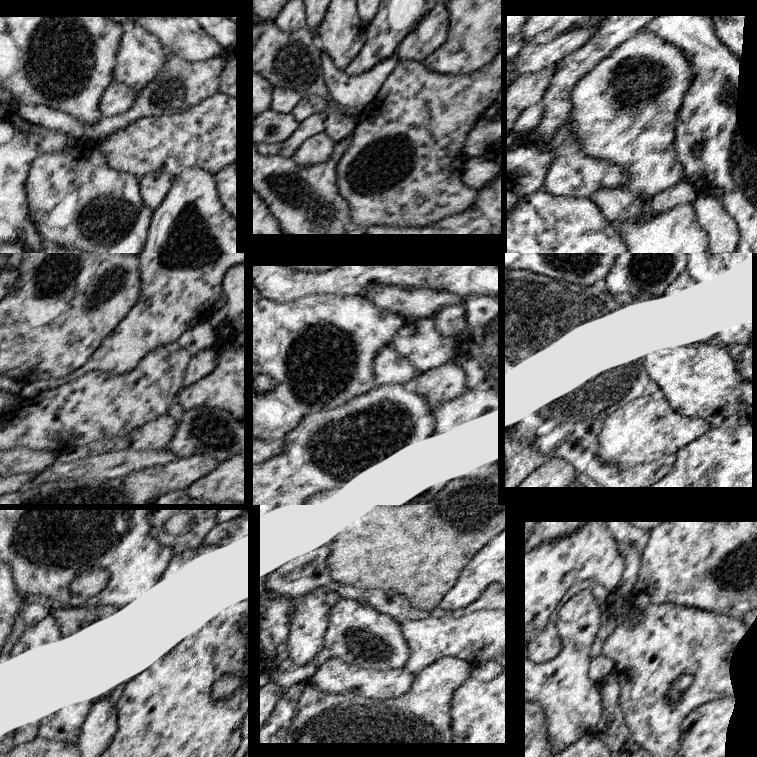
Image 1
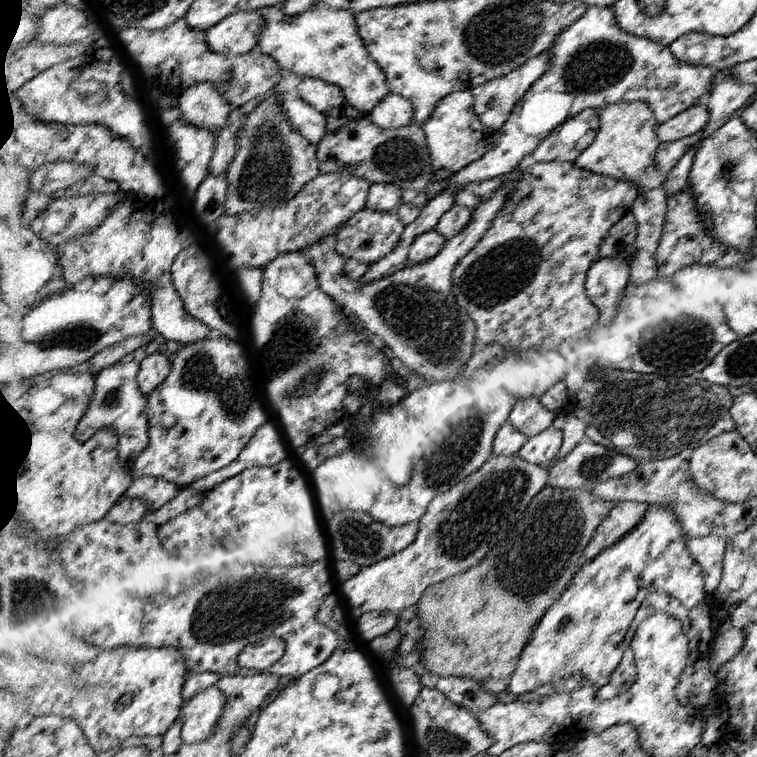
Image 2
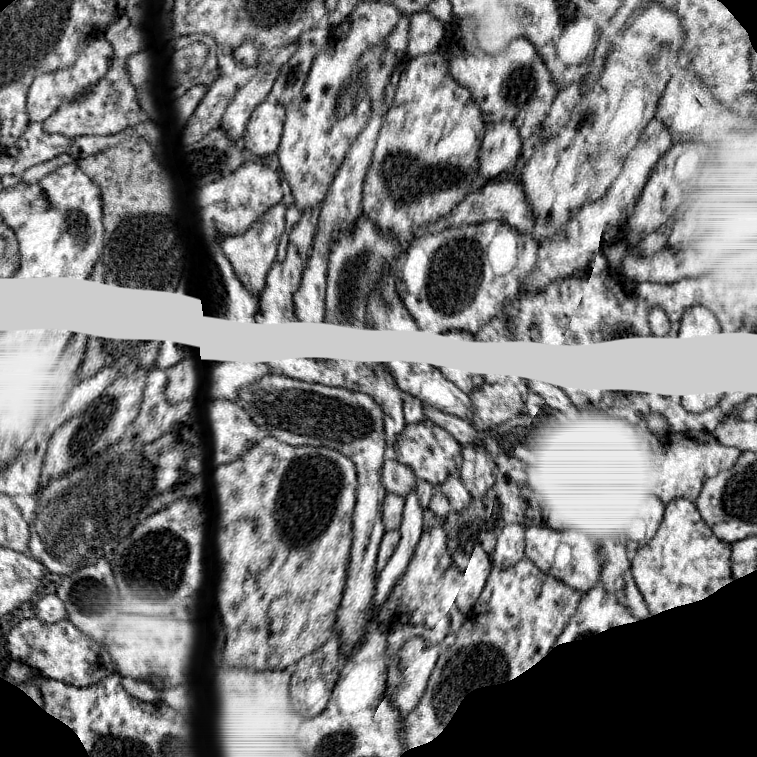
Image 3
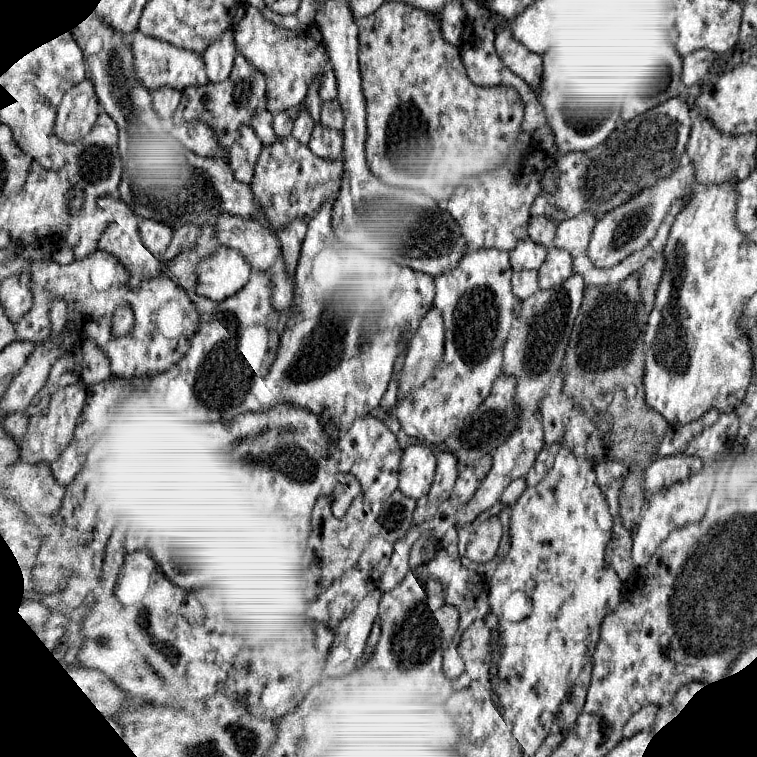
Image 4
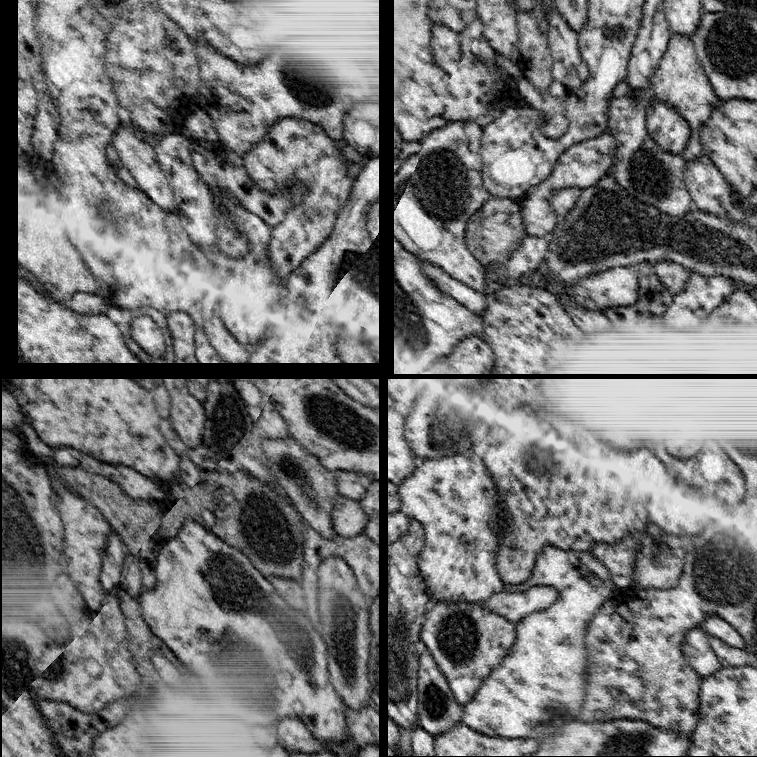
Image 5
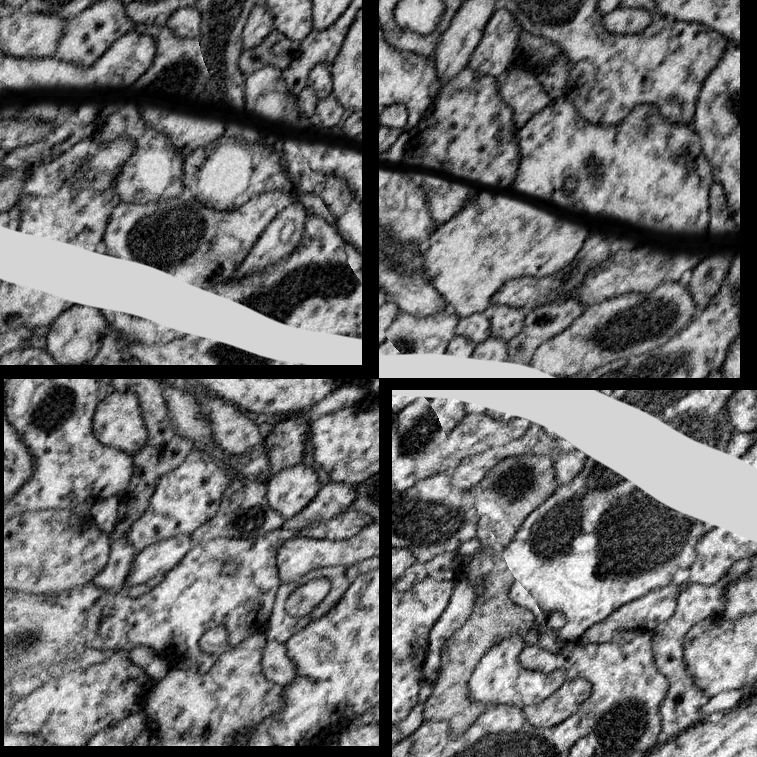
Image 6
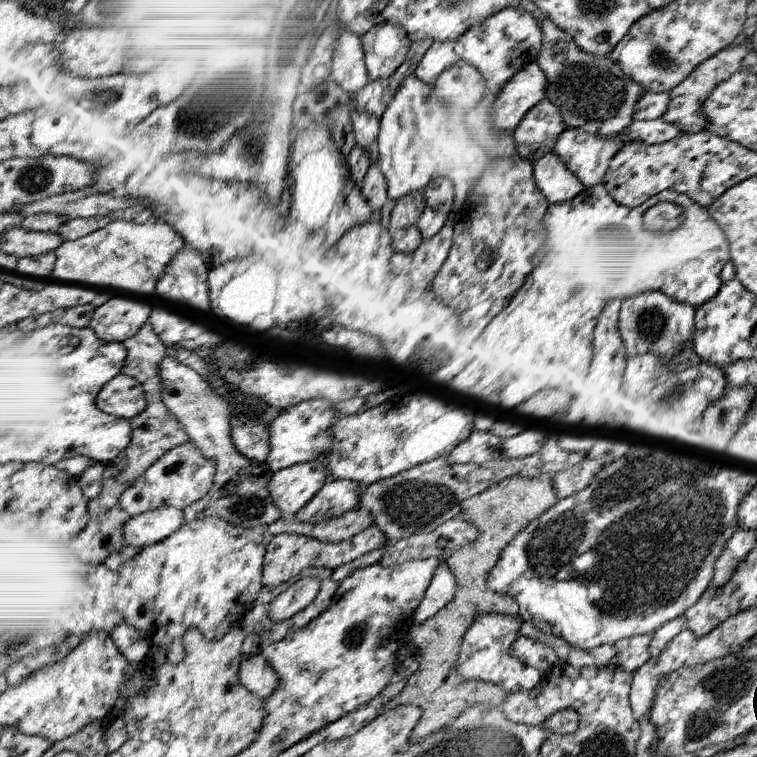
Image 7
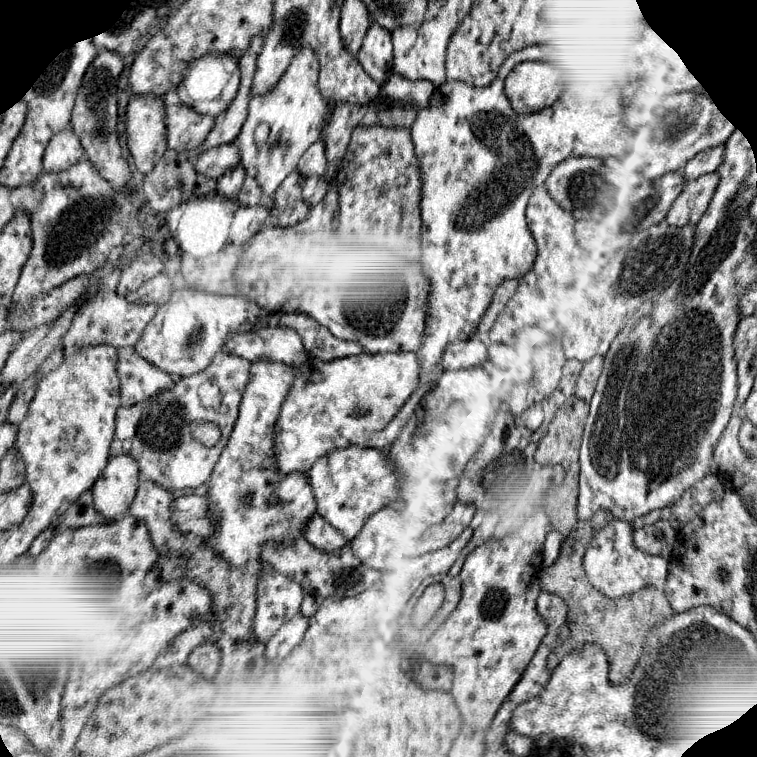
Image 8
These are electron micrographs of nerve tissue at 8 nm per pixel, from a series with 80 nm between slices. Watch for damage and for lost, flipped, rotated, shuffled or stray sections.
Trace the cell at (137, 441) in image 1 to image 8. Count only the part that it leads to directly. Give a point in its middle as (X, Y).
(378, 545)

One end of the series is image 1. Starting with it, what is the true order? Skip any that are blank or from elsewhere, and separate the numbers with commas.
1, 2, 3, 4, 5, 6, 7, 8

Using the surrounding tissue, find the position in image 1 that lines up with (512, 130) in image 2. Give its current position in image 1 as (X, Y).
(382, 26)

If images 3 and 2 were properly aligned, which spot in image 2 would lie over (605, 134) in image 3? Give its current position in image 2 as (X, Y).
(81, 315)

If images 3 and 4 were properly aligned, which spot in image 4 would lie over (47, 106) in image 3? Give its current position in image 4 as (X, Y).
(690, 498)

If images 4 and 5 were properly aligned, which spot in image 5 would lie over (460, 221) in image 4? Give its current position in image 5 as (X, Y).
(455, 459)

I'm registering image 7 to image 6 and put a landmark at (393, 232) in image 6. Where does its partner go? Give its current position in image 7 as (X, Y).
(430, 359)

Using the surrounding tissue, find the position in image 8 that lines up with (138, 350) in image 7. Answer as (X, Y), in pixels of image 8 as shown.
(154, 510)

